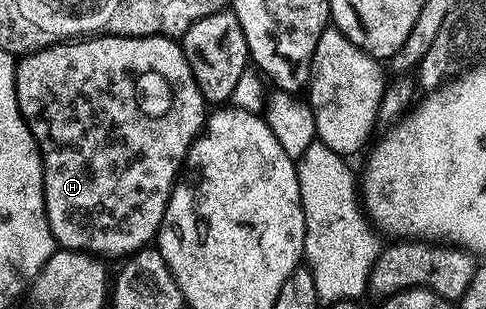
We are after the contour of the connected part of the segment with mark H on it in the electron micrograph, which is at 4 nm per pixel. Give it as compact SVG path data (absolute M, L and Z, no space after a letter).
M94 35L92 38L77 38L72 42L53 42L37 52L22 55L16 61L17 105L21 116L29 124L31 134L41 149L41 162L45 166L45 213L53 231L54 241L62 249L96 254L101 258L109 256L128 257L146 247L161 229L165 207L173 185L182 175L189 147L201 134L207 119L207 101L201 97L199 86L191 74L191 66L176 39L168 36L107 36Z

